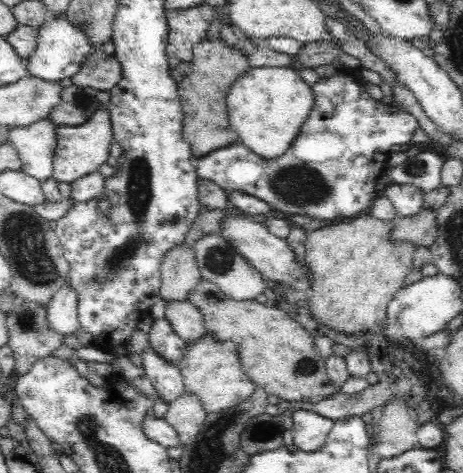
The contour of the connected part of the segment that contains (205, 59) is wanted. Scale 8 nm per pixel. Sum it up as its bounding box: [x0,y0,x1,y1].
[177,39,250,158]

